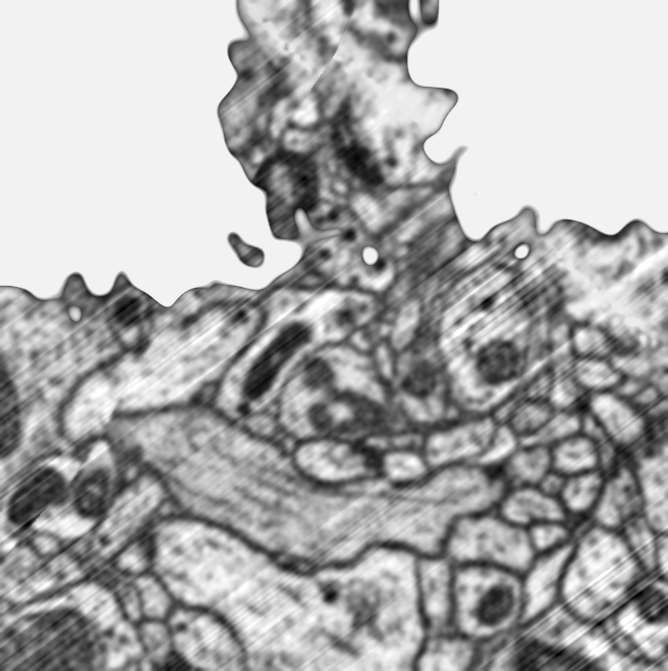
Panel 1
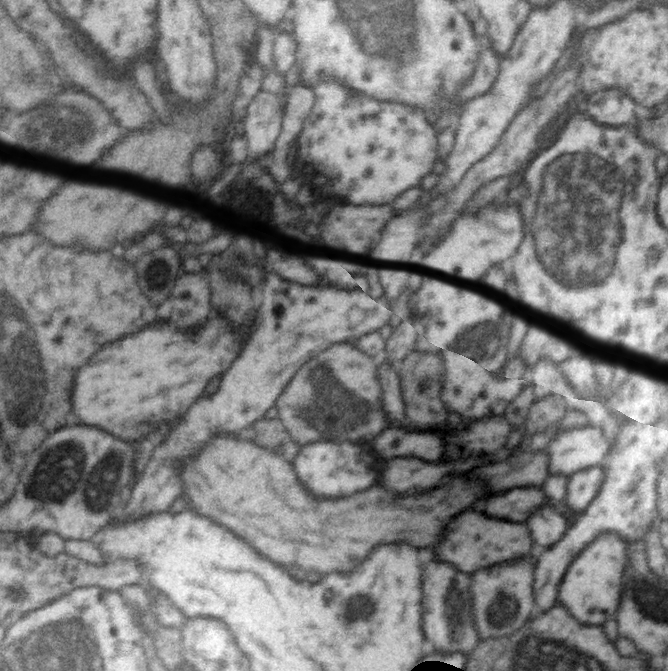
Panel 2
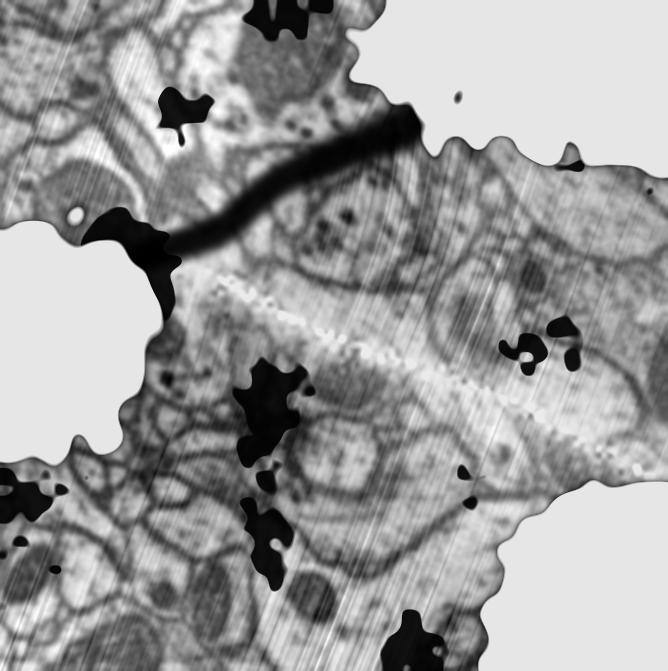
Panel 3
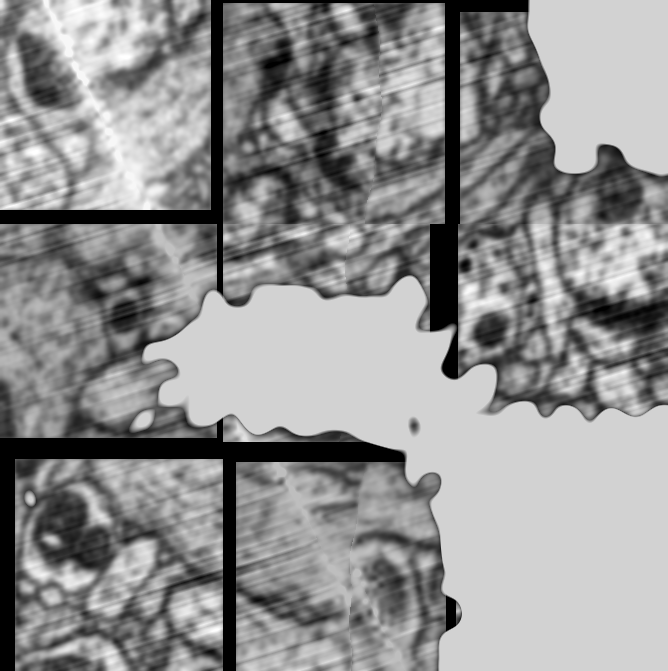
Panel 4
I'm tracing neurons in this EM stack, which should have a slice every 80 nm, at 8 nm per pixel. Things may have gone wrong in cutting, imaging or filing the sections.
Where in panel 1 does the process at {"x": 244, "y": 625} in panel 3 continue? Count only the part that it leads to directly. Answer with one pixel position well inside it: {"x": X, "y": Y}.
{"x": 436, "y": 577}

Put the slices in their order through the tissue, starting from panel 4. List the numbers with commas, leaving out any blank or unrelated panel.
4, 1, 2, 3

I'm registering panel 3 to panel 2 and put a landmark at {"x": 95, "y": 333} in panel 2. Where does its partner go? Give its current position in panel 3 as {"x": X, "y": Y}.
{"x": 600, "y": 338}

